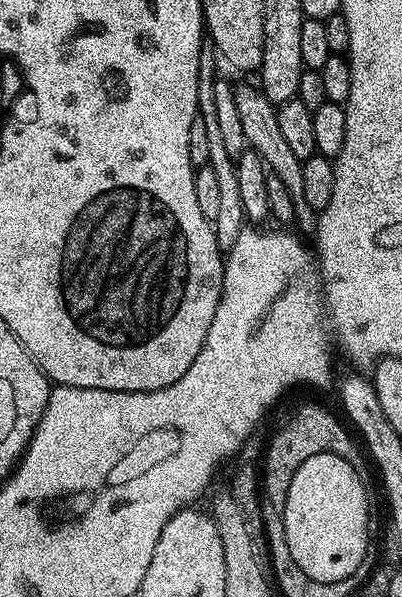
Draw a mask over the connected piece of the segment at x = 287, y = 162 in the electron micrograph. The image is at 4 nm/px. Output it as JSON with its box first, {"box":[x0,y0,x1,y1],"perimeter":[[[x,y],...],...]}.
{"box":[233,82,316,232],"perimeter":[[[242,82],[233,87],[234,100],[236,102],[236,113],[240,116],[240,124],[244,127],[244,136],[249,149],[254,150],[261,156],[269,173],[274,174],[288,188],[288,196],[292,196],[294,205],[294,216],[297,225],[302,225],[307,232],[313,231],[316,226],[316,211],[310,207],[308,200],[304,200],[304,176],[302,175],[303,159],[296,157],[288,149],[288,143],[280,132],[280,120],[275,103],[268,100],[257,85],[250,82]]]}

